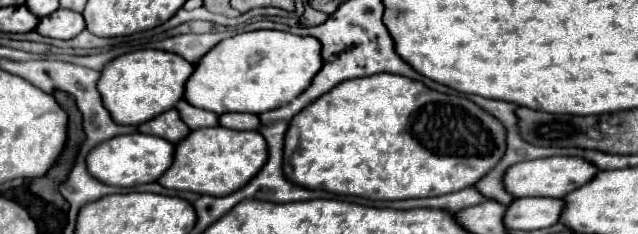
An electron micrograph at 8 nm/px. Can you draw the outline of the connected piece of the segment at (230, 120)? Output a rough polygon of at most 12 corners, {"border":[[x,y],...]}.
{"border":[[221,114],[219,126],[257,130],[255,114]]}

